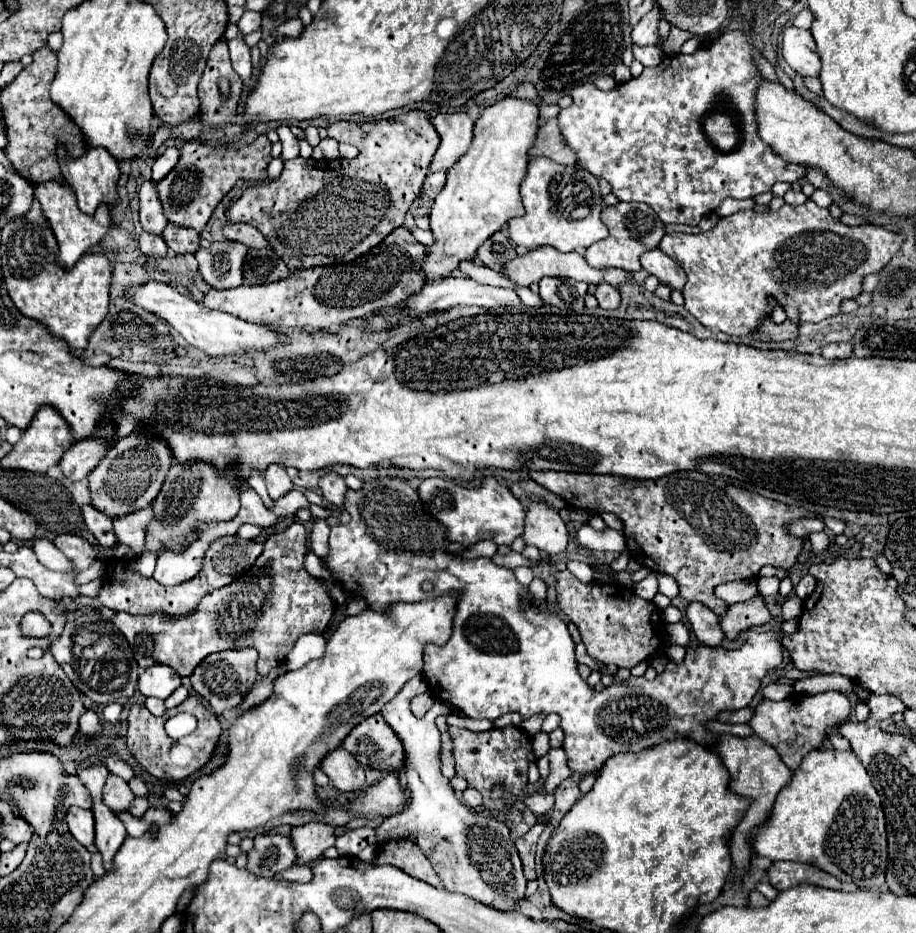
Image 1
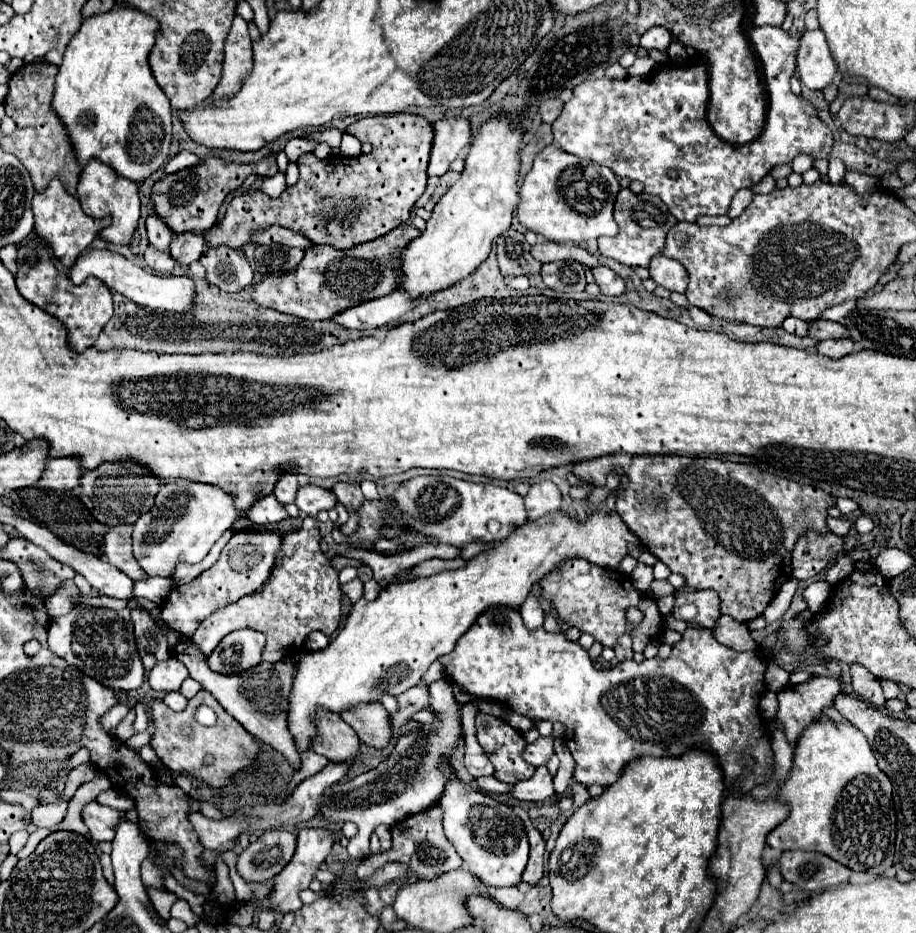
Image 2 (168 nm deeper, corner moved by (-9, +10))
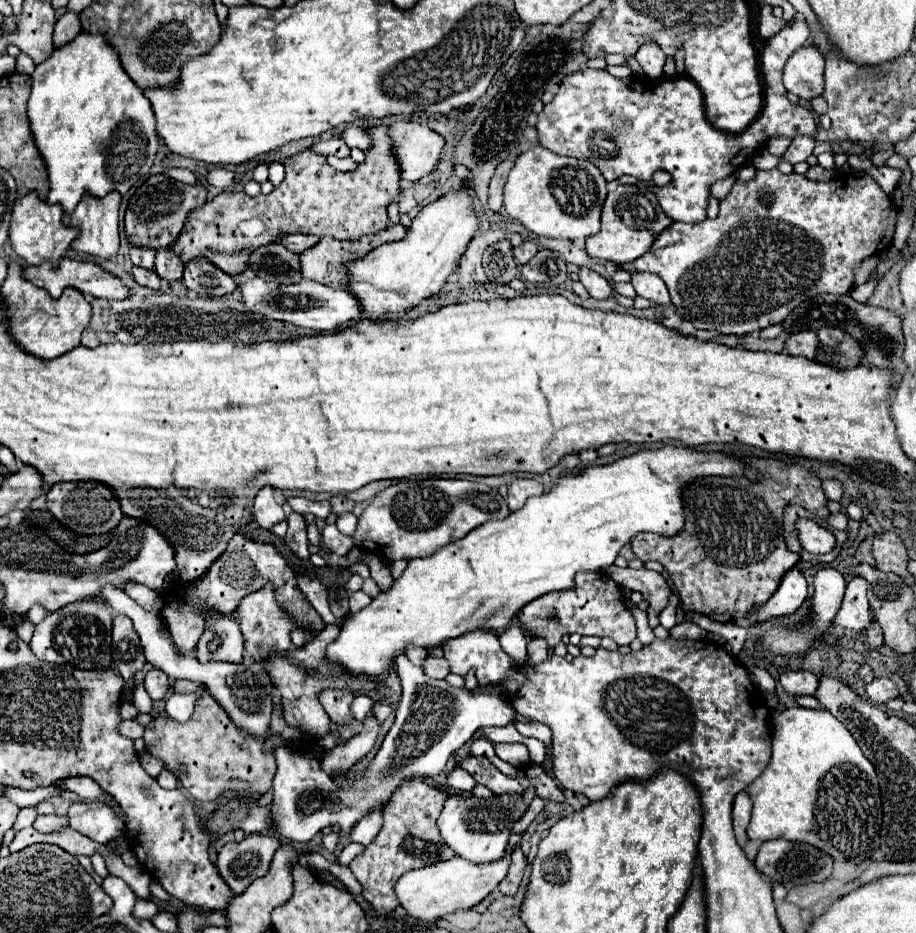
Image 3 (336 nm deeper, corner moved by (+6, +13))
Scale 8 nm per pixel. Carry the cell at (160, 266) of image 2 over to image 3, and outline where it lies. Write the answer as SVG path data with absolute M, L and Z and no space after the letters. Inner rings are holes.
M132 266L132 276L138 284L144 284L144 286L150 286L150 288L160 288L162 286L162 278L156 276L156 270L146 270L146 268L140 268L140 266Z

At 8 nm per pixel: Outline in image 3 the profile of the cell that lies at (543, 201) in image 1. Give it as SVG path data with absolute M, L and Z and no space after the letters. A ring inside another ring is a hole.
M534 146L516 158L504 186L504 208L510 218L546 238L588 238L600 232L600 212L606 200L606 180L588 160L558 156L544 146Z

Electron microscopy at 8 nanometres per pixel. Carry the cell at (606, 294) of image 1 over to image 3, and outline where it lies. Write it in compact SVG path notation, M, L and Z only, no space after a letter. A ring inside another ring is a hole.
M580 268L578 274L580 274L580 282L584 284L584 288L588 290L588 294L592 298L608 298L612 294L612 286L598 272L594 272L590 268Z

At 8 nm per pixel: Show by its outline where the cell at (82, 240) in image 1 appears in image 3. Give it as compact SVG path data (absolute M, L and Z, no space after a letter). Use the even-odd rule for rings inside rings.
M30 192L22 198L16 198L10 222L10 244L18 256L22 256L30 264L42 264L44 260L58 262L66 250L70 248L72 240L80 234L78 228L66 226L62 222L62 206L60 204L46 204L38 198L36 192Z

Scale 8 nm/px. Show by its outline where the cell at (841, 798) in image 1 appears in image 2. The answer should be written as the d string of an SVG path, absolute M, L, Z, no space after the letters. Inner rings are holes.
M819 719L803 729L795 741L793 753L793 769L777 791L779 797L783 797L783 803L789 807L789 817L767 835L767 845L779 851L819 851L853 871L871 871L881 875L885 869L889 869L893 865L895 845L895 809L891 801L891 781L877 767L877 759L865 735L851 723Z

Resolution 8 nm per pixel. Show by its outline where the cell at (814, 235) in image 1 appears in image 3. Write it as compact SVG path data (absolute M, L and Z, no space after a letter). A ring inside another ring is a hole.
M776 168L774 170L768 170L768 172L756 172L756 178L752 182L736 182L732 186L732 192L720 202L720 214L710 220L706 218L704 222L698 222L698 224L684 224L684 222L674 222L670 224L662 234L656 236L652 248L640 256L632 268L634 270L646 270L646 272L654 272L658 274L668 290L670 290L670 298L672 298L672 304L676 306L678 314L692 322L694 328L704 328L704 330L716 330L720 334L736 334L736 336L742 336L742 334L750 334L754 330L762 330L770 324L776 324L776 322L782 322L804 298L814 298L816 294L848 294L854 286L854 272L856 268L876 256L876 254L882 254L884 250L888 250L888 246L892 244L892 238L894 238L894 226L896 226L896 206L892 202L892 198L888 194L882 192L882 188L866 174L866 176L836 176L828 182L814 182L814 180L808 180L806 176L800 176L800 174L782 174L778 172Z

